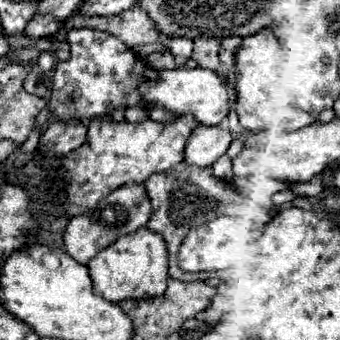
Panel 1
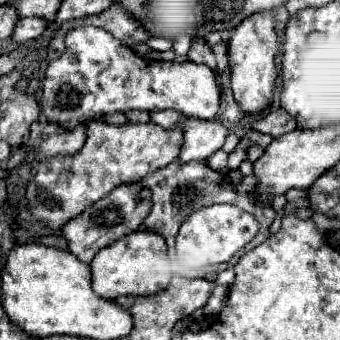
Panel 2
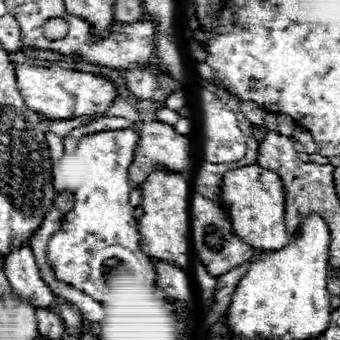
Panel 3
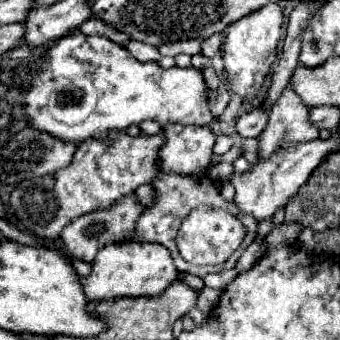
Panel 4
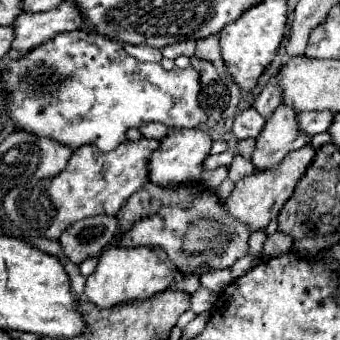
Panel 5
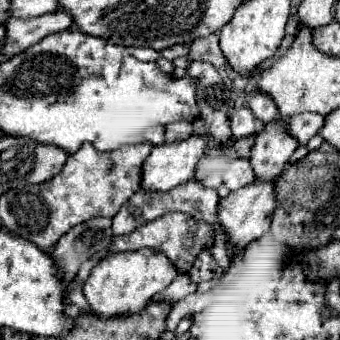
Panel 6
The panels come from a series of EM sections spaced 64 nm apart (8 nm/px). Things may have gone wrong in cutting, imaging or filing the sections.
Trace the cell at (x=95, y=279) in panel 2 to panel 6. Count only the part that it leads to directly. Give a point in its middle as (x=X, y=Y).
(x=124, y=284)

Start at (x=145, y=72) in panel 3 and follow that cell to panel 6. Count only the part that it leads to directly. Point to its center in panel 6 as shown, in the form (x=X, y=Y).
(x=244, y=125)

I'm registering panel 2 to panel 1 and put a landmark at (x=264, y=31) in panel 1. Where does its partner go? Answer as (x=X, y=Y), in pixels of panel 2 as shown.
(x=257, y=21)

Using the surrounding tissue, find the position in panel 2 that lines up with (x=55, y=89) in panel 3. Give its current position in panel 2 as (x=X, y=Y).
(x=255, y=45)

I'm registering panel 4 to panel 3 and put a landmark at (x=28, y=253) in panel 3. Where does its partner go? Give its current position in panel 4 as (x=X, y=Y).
(x=92, y=12)

